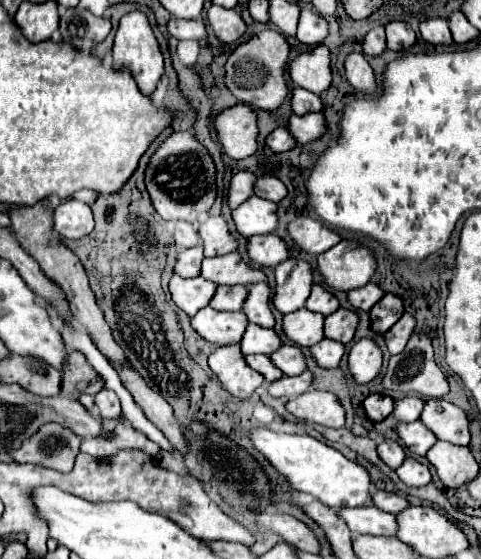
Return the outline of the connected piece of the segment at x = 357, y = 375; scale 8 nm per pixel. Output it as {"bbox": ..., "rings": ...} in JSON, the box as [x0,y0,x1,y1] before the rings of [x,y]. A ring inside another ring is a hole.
{"bbox":[348,339,382,385],"rings":[[[360,339],[348,353],[348,371],[358,385],[370,383],[382,367],[382,351],[370,339]]]}

